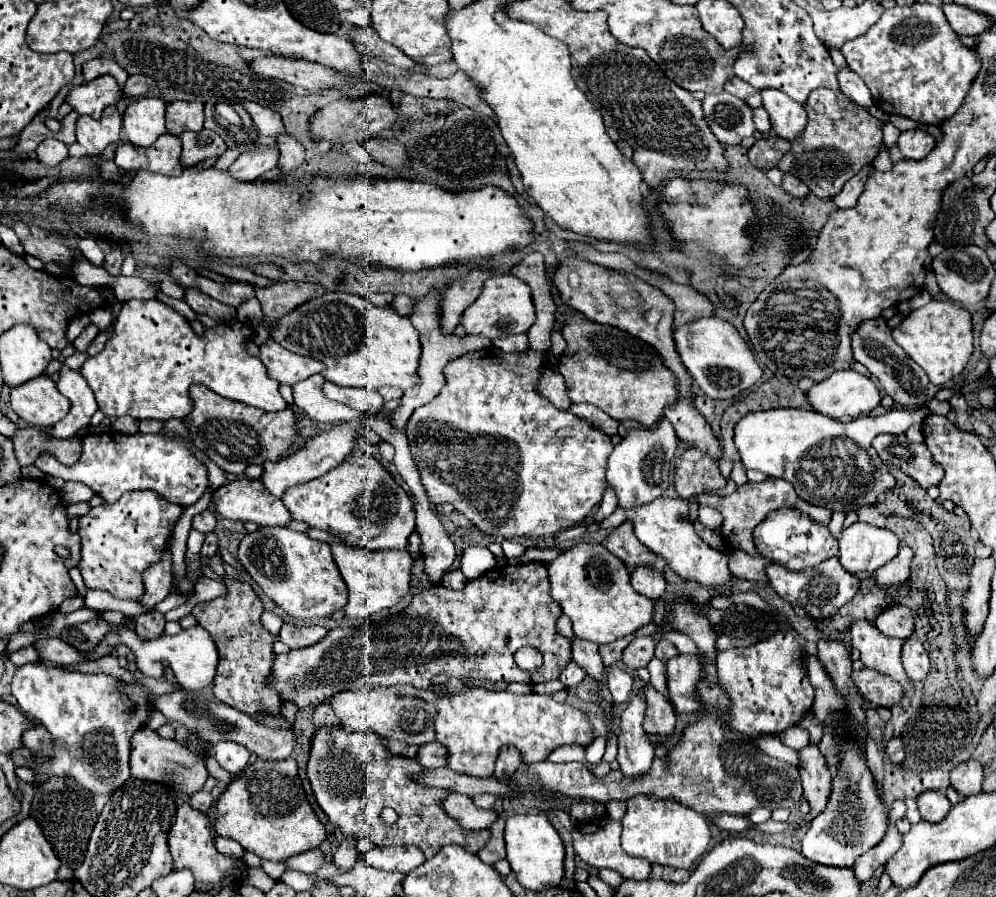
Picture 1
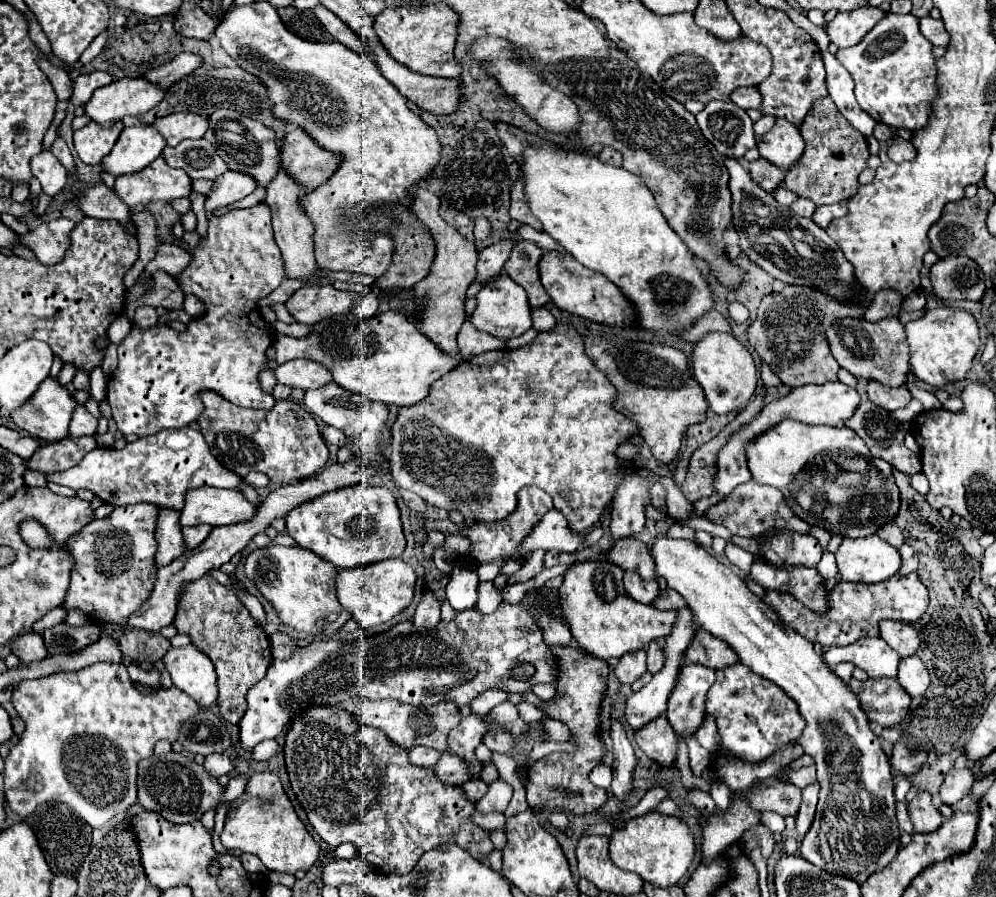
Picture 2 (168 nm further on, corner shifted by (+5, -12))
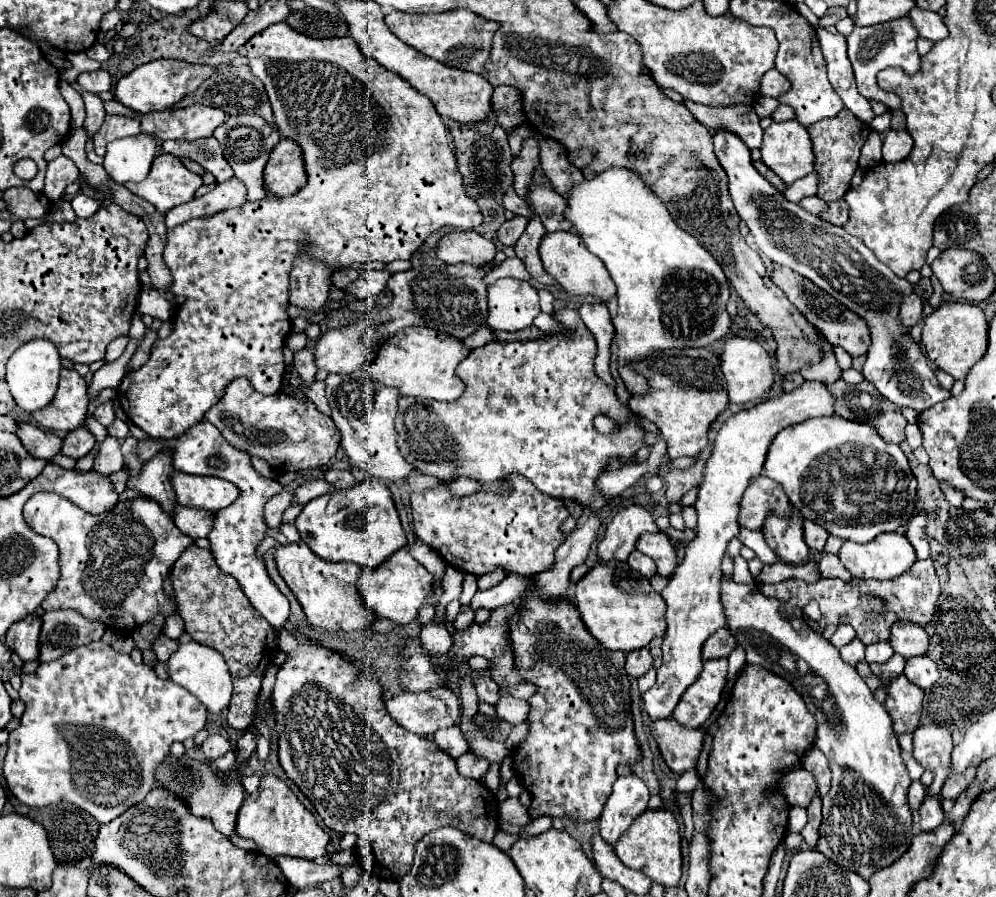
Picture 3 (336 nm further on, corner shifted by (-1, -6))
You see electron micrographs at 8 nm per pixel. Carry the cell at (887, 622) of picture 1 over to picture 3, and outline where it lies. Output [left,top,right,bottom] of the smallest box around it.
[891,620,929,658]

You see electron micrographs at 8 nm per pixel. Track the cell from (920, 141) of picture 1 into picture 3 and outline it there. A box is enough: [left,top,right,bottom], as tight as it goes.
[883,130,913,162]

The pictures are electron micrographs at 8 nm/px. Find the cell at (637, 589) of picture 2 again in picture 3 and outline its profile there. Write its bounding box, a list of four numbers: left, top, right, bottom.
[629,550,655,578]

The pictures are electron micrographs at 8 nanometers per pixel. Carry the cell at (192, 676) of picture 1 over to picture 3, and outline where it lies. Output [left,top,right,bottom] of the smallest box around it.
[167,642,231,712]

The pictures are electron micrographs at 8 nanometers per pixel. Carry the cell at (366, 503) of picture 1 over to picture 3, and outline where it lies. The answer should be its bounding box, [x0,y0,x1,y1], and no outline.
[295,480,407,570]

